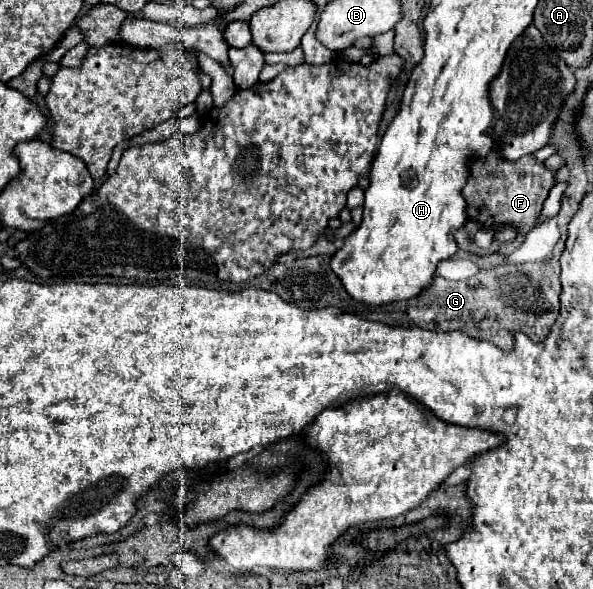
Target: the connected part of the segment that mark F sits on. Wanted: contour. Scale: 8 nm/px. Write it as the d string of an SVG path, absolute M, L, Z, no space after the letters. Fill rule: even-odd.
M490 129L490 137L494 141L494 149L486 157L474 157L474 163L470 163L468 181L462 187L462 195L466 199L466 215L470 221L478 221L486 229L510 223L518 227L520 235L526 235L538 225L542 205L550 189L556 185L556 171L546 169L544 163L536 161L534 155L526 155L516 161L504 159L494 129Z

